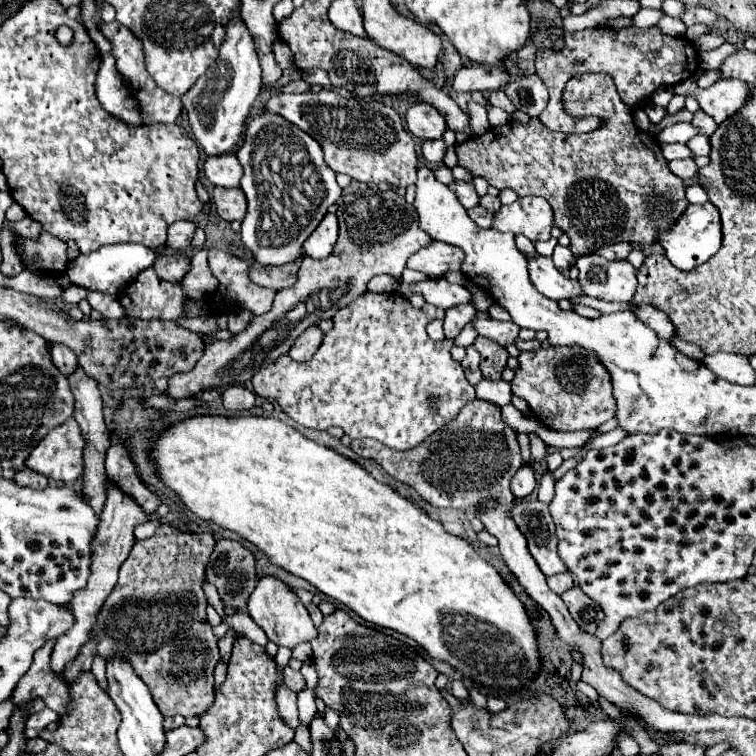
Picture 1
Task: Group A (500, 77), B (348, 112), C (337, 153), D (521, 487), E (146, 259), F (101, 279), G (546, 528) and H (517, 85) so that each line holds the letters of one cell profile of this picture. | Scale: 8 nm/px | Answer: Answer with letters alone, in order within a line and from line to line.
A
B C
D
E F
G
H

